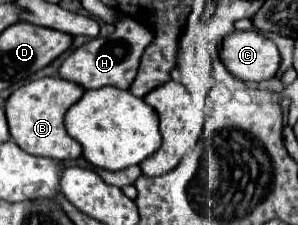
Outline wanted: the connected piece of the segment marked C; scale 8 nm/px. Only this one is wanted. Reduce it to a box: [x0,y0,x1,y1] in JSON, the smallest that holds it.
[219,31,279,81]

